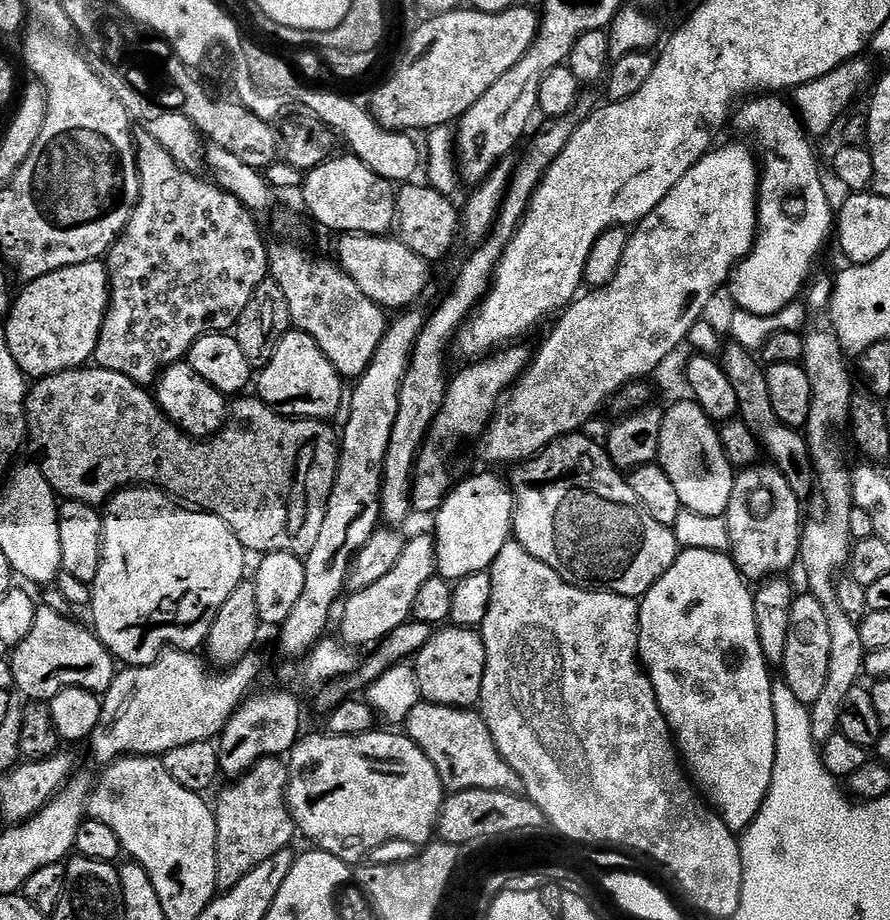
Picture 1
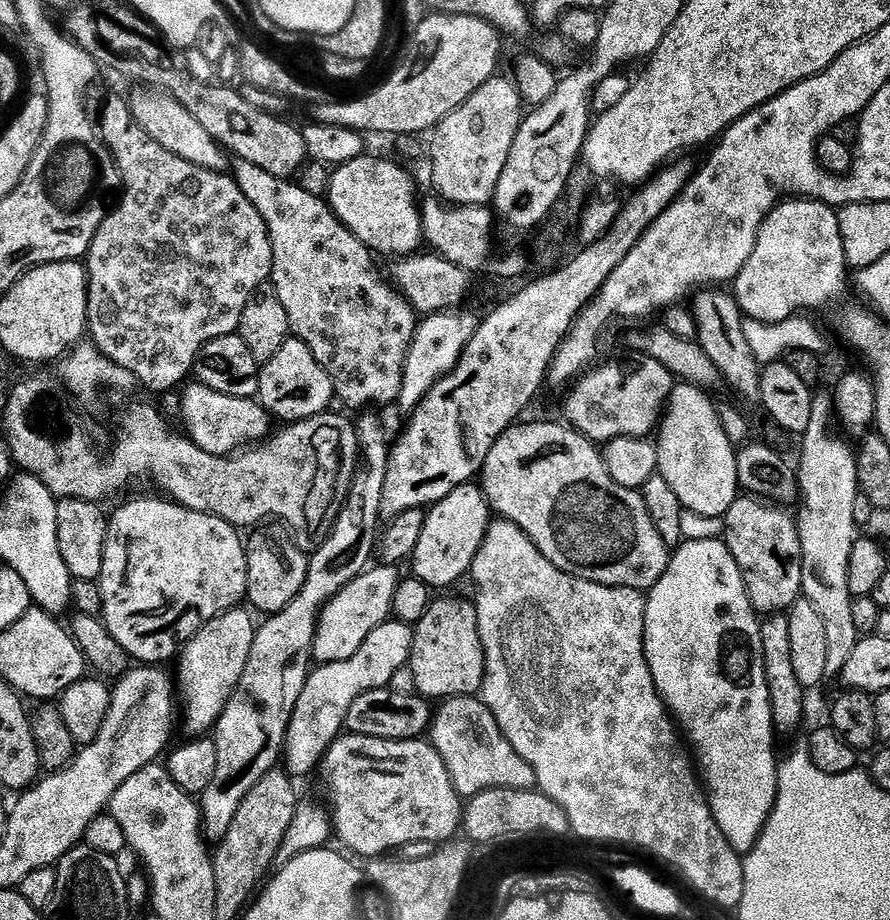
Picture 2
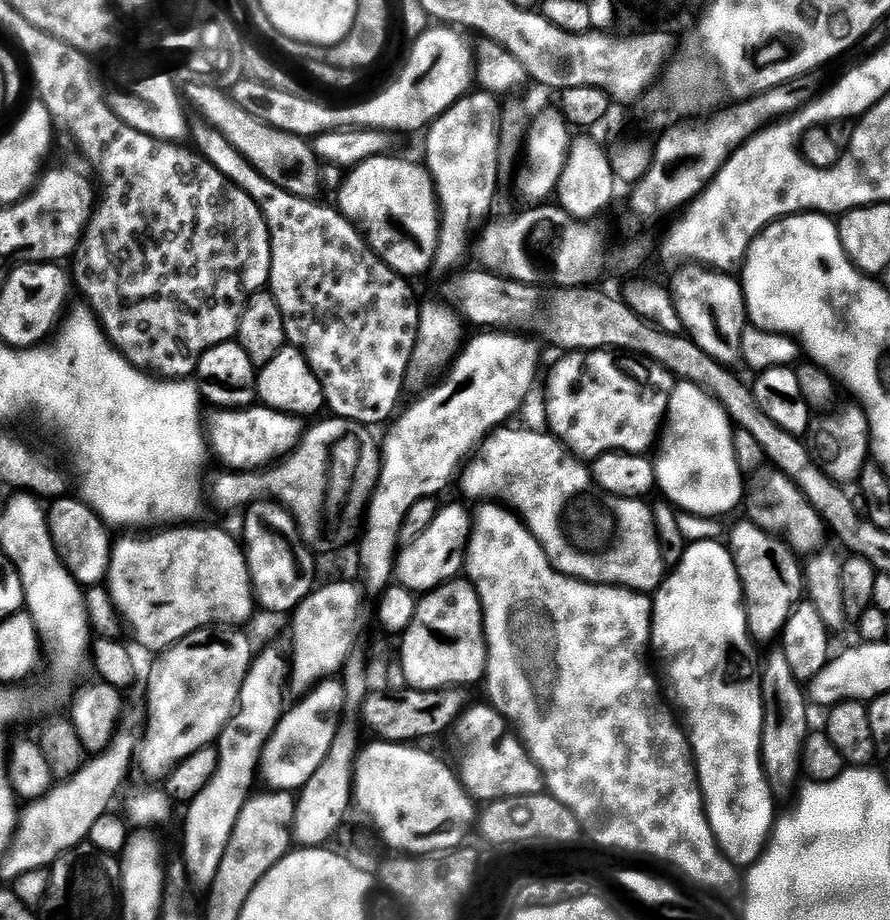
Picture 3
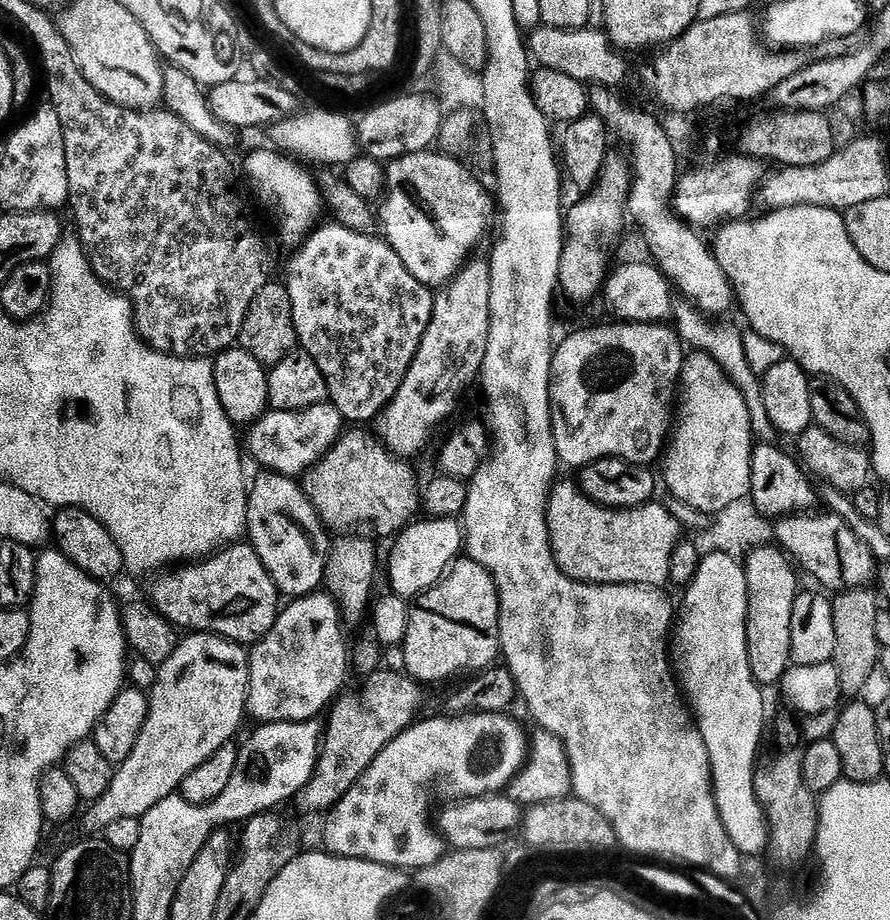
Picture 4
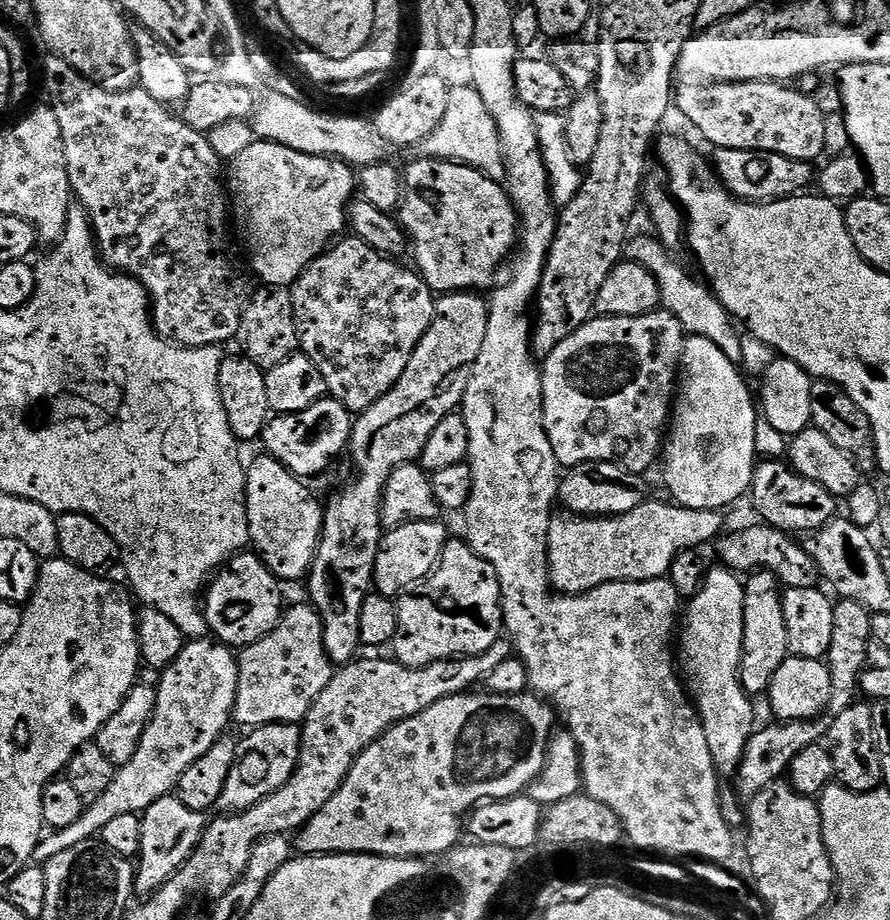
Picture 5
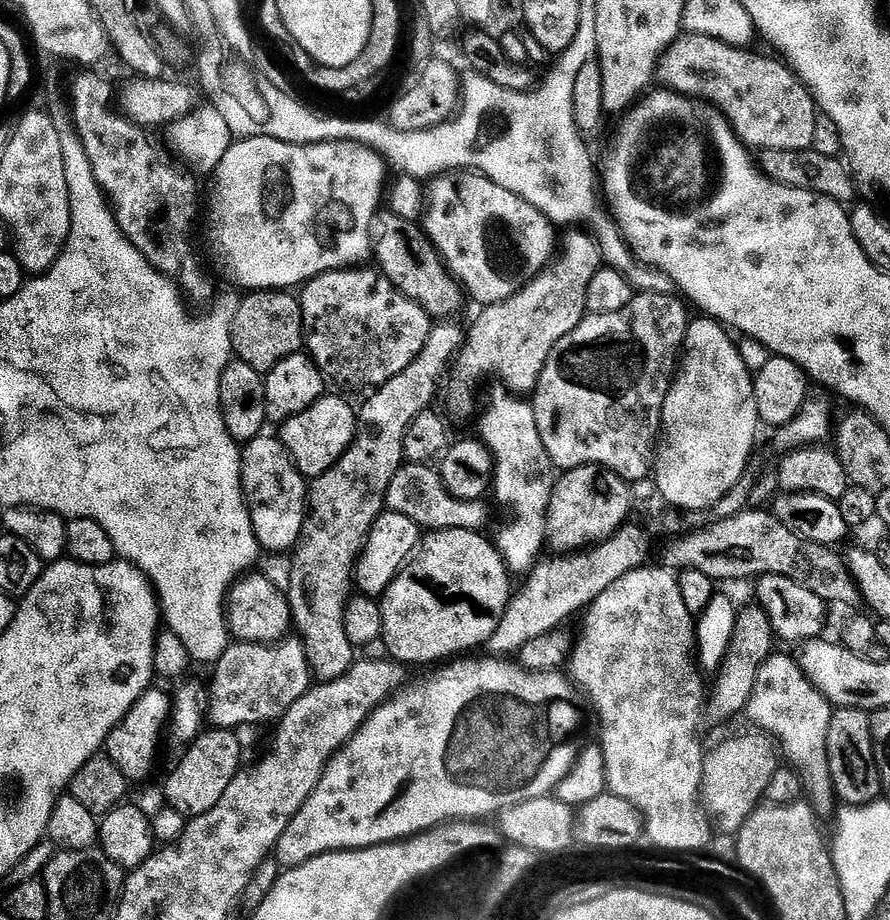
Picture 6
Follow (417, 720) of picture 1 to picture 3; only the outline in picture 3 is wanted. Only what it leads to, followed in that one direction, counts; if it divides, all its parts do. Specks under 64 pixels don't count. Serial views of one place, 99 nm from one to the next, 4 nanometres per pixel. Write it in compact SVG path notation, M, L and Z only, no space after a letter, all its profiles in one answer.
M481 702L469 706L456 721L455 732L461 752L458 775L464 783L464 791L477 801L491 802L545 791L544 774L532 760L523 739L510 730L508 720L491 704Z

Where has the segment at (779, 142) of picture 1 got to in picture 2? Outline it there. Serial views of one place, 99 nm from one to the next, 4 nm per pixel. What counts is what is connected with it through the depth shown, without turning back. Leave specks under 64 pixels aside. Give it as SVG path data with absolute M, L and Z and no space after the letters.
M788 198L783 202L776 205L773 208L770 215L765 218L760 227L760 233L756 239L756 249L754 254L750 254L750 258L746 262L746 266L740 272L740 275L736 277L734 281L734 297L737 303L740 305L740 311L743 312L745 317L753 320L761 320L767 324L773 324L774 322L782 322L786 318L803 313L805 310L812 310L808 308L824 308L831 300L836 300L844 292L844 283L848 280L850 275L850 269L844 260L844 247L842 246L842 234L840 233L840 218L837 209L830 208L826 204L819 204L816 200L806 200L803 198Z

